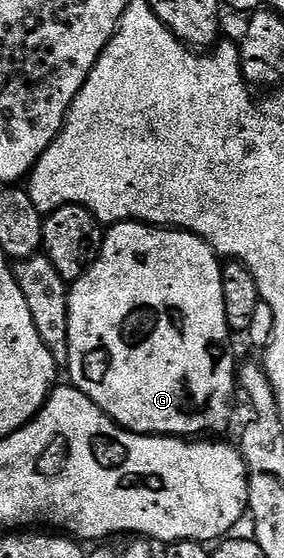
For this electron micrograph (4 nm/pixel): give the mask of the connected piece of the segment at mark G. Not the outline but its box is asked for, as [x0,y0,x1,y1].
[68,222,236,438]

